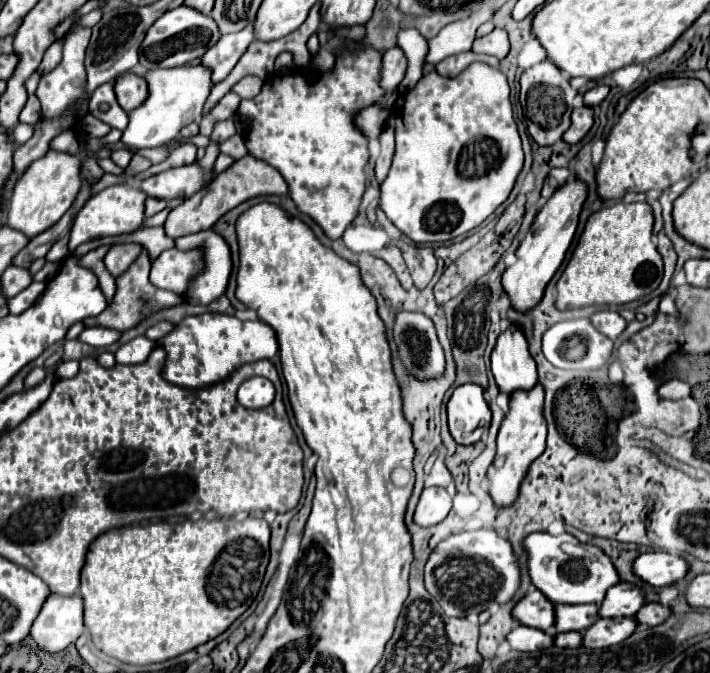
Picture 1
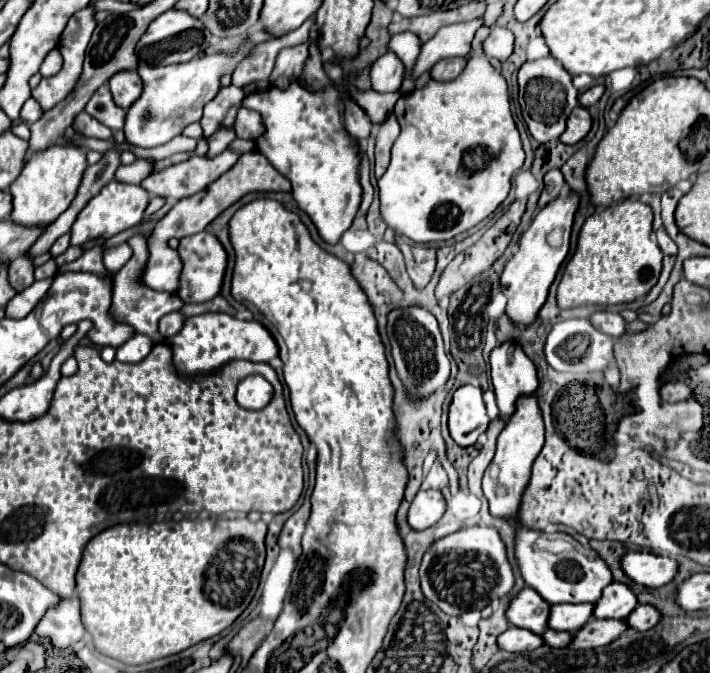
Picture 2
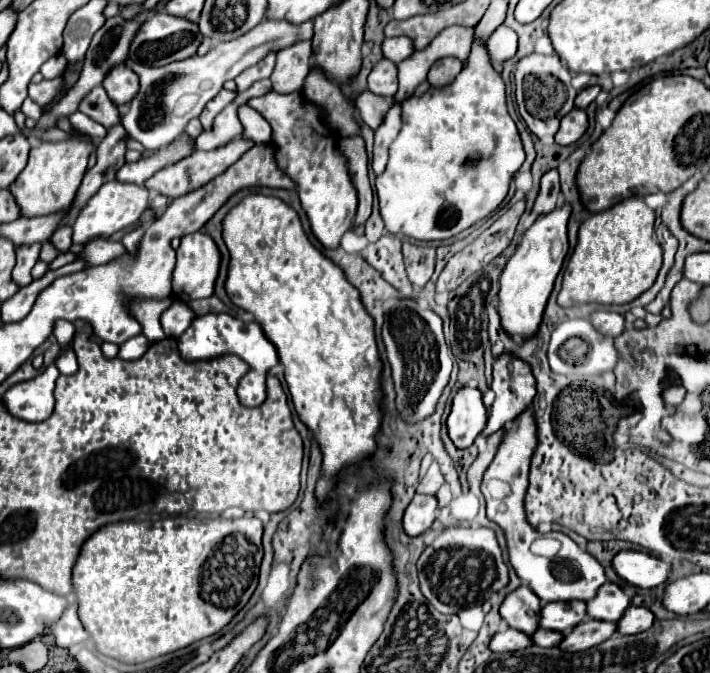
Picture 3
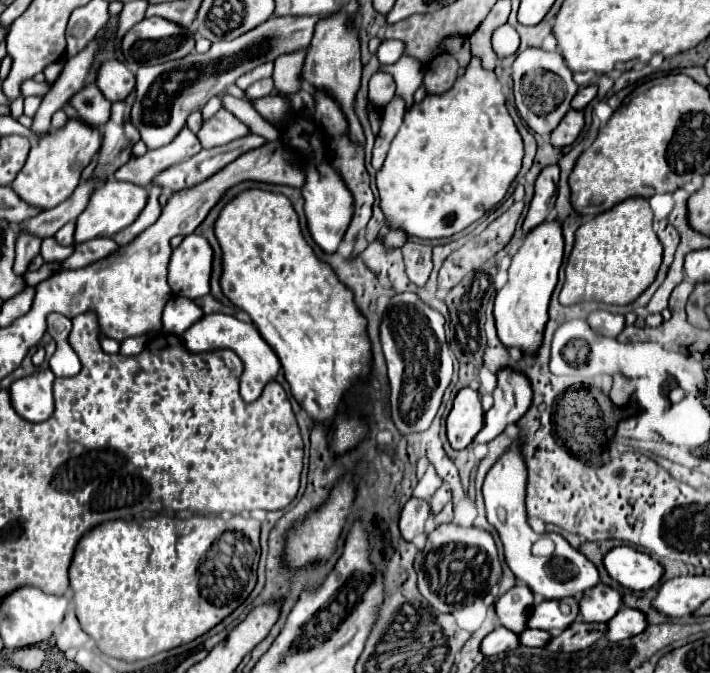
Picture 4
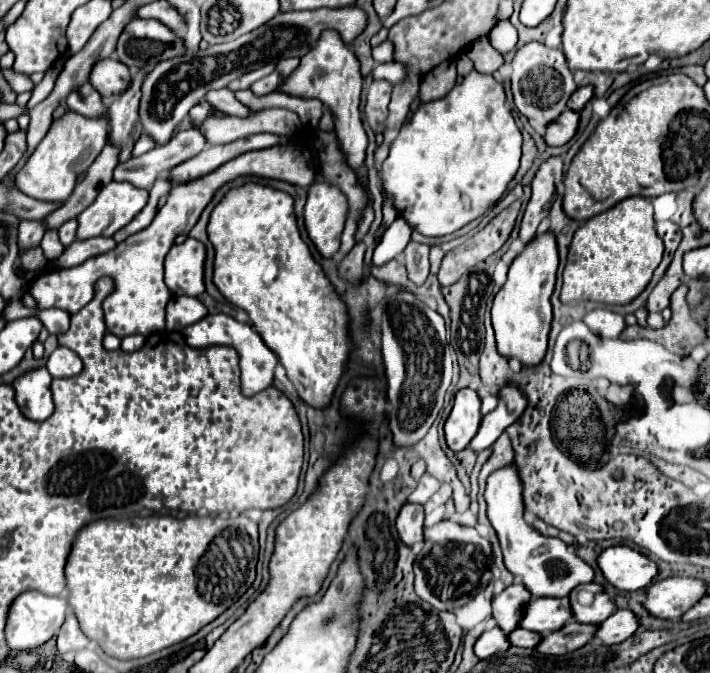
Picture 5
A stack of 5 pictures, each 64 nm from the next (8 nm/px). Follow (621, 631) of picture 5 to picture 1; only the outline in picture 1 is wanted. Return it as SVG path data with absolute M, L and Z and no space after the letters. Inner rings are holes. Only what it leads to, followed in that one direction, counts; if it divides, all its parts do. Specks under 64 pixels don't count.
M648 602L640 608L640 614L636 614L636 620L646 626L656 626L656 624L662 624L670 614L672 612L668 606L660 604L660 602Z

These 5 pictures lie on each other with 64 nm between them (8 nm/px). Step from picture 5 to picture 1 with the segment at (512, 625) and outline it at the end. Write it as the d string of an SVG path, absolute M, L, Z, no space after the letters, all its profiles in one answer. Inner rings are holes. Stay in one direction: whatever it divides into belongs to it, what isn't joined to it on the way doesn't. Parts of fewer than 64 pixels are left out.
M530 590L512 612L516 614L516 620L532 628L550 630L556 624L556 606L540 594L540 590Z

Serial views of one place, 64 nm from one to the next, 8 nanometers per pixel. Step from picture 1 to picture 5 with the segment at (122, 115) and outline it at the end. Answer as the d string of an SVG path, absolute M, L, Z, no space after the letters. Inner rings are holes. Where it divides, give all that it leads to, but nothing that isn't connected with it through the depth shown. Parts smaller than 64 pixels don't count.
M86 82L80 90L72 92L68 96L68 108L86 116L86 118L100 118L108 112L108 104L102 100L102 96L92 88L90 82Z

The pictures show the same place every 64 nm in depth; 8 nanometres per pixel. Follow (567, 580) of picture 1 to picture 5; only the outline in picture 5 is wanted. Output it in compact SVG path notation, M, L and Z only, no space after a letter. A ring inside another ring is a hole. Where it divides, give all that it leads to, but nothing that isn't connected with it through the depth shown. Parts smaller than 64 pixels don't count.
M516 462L510 466L498 468L488 476L484 498L488 504L488 520L494 526L502 554L504 554L504 564L506 568L522 580L522 584L528 588L532 598L564 598L570 596L574 588L580 584L590 584L594 582L594 570L588 562L576 556L574 548L564 544L560 538L548 538L530 528L524 520L524 502L522 502L522 480ZM540 544L548 544L550 550L546 554L534 556L534 548Z

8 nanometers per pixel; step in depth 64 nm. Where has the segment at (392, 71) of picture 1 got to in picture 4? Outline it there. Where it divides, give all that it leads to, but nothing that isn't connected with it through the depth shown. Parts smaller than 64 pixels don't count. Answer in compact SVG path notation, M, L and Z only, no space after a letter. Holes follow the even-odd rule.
M378 70L376 74L372 74L370 78L370 100L378 106L378 108L384 108L392 98L394 98L394 90L396 90L396 84L394 84L394 78L384 72L384 70Z

